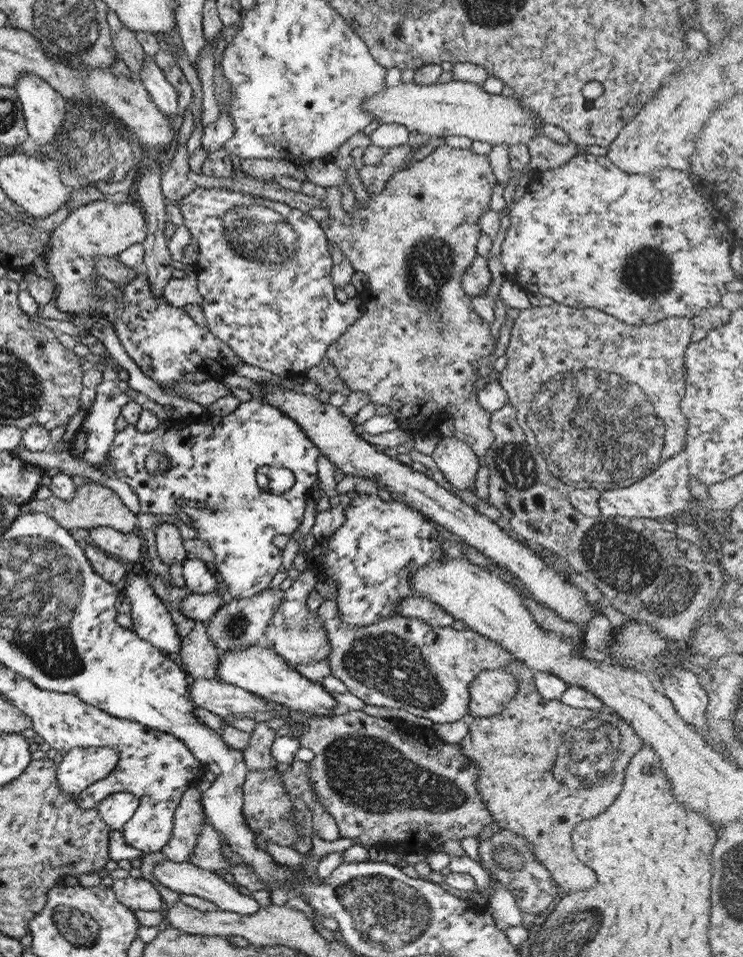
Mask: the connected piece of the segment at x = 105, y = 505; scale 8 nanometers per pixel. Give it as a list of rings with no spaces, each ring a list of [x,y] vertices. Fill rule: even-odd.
[[[95,483],[74,486],[73,496],[69,500],[61,500],[51,494],[43,500],[36,499],[33,496],[27,502],[20,504],[19,509],[23,514],[30,512],[48,514],[55,521],[55,524],[68,532],[78,528],[93,529],[107,526],[117,530],[117,532],[132,533],[138,527],[135,513],[131,512],[112,490]]]

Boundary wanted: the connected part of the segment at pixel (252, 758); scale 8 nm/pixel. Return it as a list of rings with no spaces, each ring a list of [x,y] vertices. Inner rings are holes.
[[[265,721],[255,724],[248,745],[240,750],[248,771],[262,771],[271,767],[280,767],[270,753],[270,746],[275,738],[273,731],[269,729]]]

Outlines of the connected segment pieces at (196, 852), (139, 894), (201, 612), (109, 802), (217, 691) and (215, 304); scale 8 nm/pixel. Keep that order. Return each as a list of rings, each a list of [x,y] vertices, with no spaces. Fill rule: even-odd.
[[[204,816],[202,827],[198,830],[192,855],[187,860],[201,870],[225,870],[230,864],[220,853],[220,838],[213,825]]]
[[[125,877],[115,879],[110,887],[115,898],[131,911],[157,911],[161,906],[161,898],[151,882],[140,878]]]
[[[222,589],[219,592],[211,592],[211,594],[189,593],[177,605],[179,612],[183,616],[189,617],[191,620],[203,622],[207,618],[212,618],[226,598],[227,596]]]
[[[115,792],[101,800],[94,809],[111,831],[117,831],[135,813],[137,801],[130,792]]]
[[[195,679],[193,683],[186,684],[186,692],[190,694],[195,708],[205,708],[222,718],[237,712],[288,710],[285,705],[262,699],[231,684],[219,683],[218,679]]]
[[[205,188],[195,189],[183,197],[177,205],[182,214],[182,225],[191,233],[191,236],[197,243],[197,258],[194,264],[196,289],[201,298],[203,298],[200,307],[207,321],[206,328],[217,340],[229,346],[235,353],[235,356],[240,358],[240,362],[281,377],[291,377],[295,374],[302,375],[307,368],[321,363],[327,348],[345,332],[347,327],[351,326],[362,315],[363,310],[359,308],[360,300],[356,296],[353,296],[351,299],[348,298],[343,303],[335,299],[333,294],[334,286],[330,275],[332,258],[328,249],[328,240],[318,221],[307,215],[307,212],[291,208],[281,202],[263,200],[263,198],[242,194],[241,192],[233,192],[233,190],[222,190],[221,188],[211,188],[211,190],[206,190]]]

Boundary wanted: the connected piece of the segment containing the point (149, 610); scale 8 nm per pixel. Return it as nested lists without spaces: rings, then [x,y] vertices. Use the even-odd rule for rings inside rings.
[[[127,572],[124,575],[120,594],[124,594],[129,600],[131,605],[130,617],[132,620],[132,631],[143,640],[150,642],[155,648],[158,648],[161,652],[171,658],[176,658],[179,650],[179,637],[176,633],[172,618],[166,610],[165,602],[161,602],[159,596],[157,596],[150,586],[147,586],[148,582],[144,578],[139,576],[133,576],[133,573]]]

